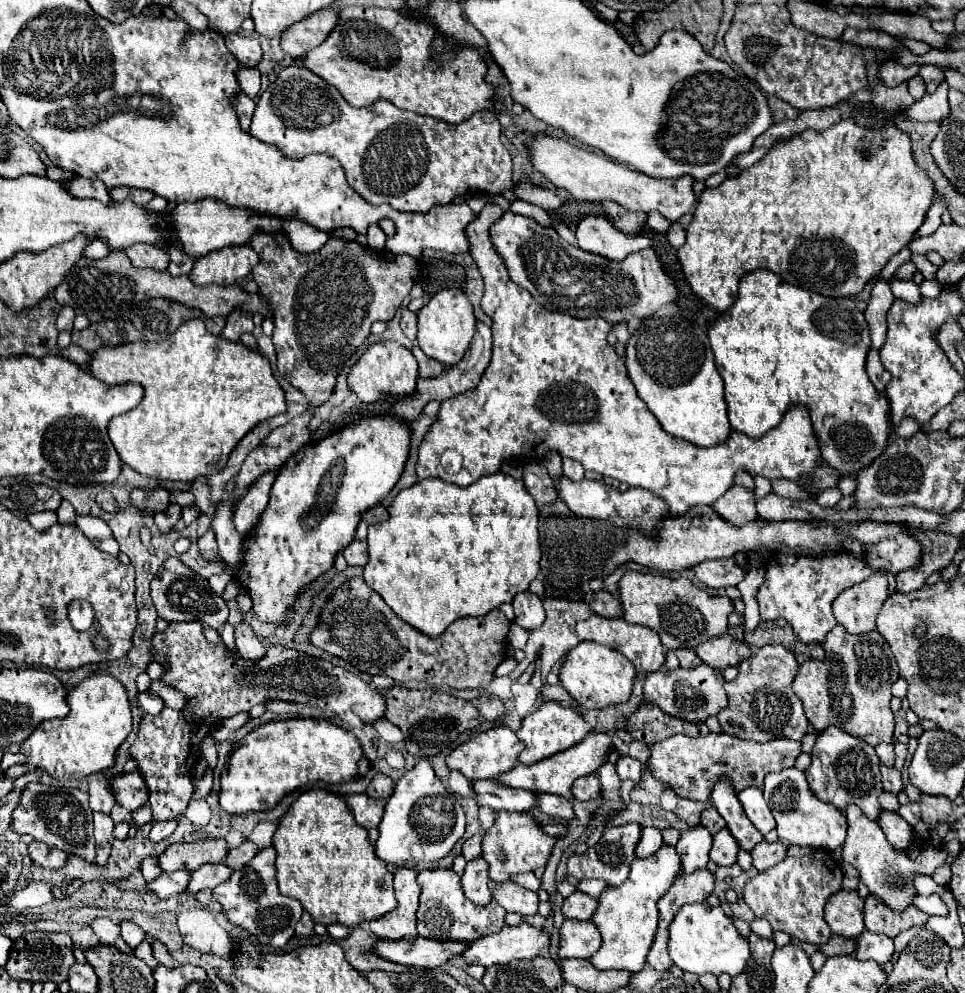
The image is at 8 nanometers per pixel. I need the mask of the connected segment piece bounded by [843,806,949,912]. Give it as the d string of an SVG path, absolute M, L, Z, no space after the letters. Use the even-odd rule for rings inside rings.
M847 806L845 818L849 824L849 832L847 832L847 838L843 844L843 860L849 862L859 872L859 880L869 888L869 892L873 896L887 902L887 906L891 910L897 910L897 912L907 910L913 902L913 896L917 894L915 876L917 874L927 874L927 876L933 874L935 868L939 868L945 862L945 858L949 854L947 848L935 850L931 846L925 846L925 848L921 848L921 854L913 862L907 858L905 850L895 850L887 842L881 826L877 822L871 822L857 806Z

